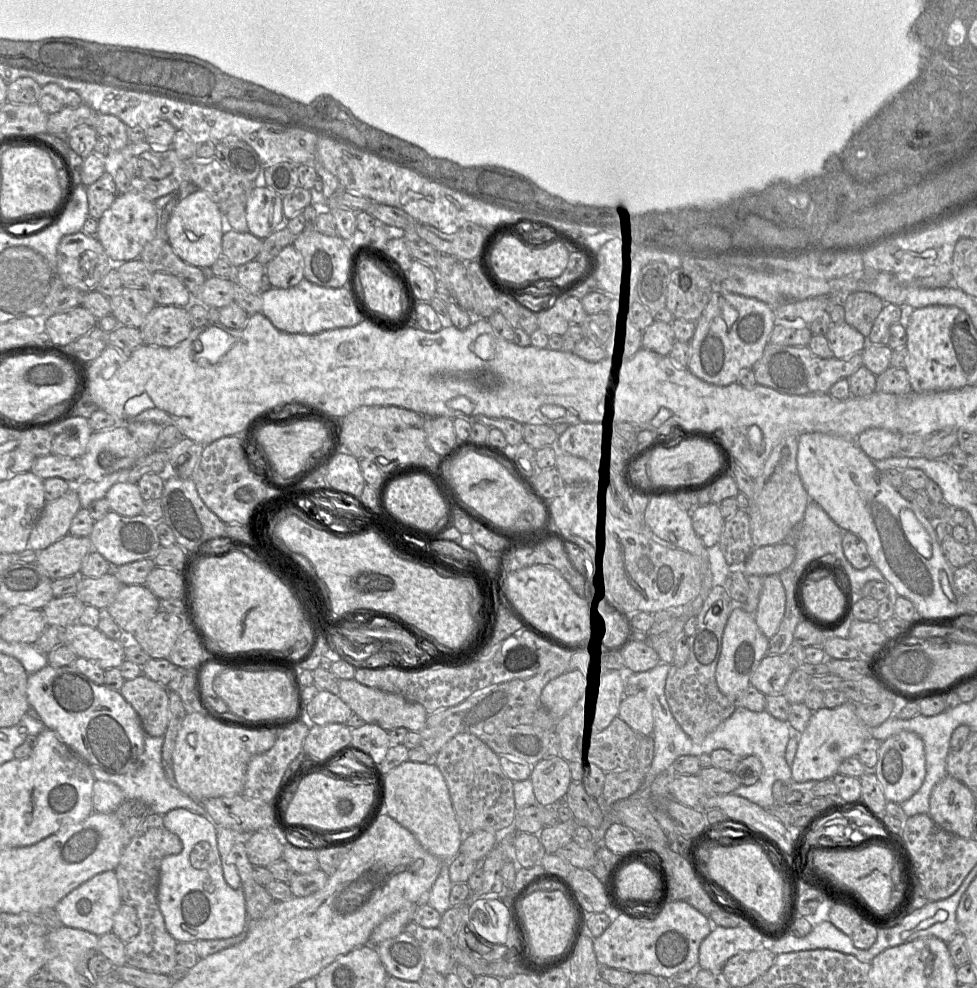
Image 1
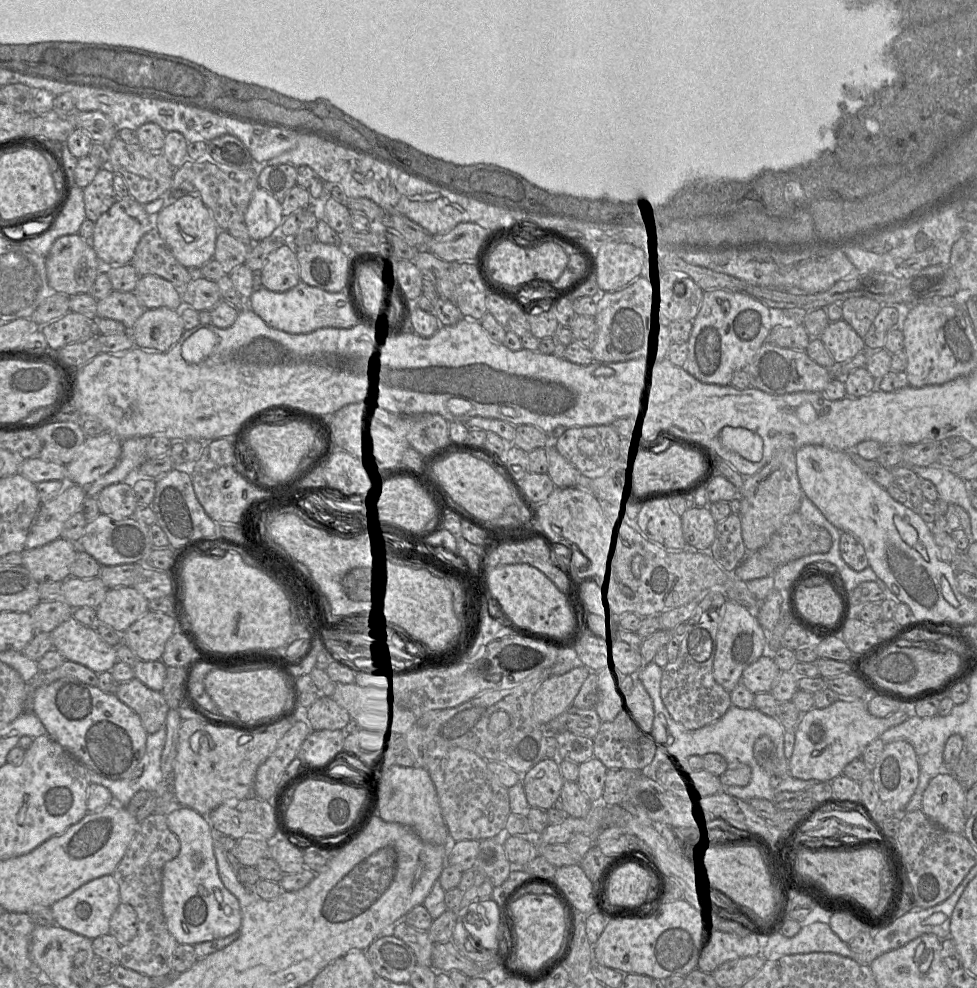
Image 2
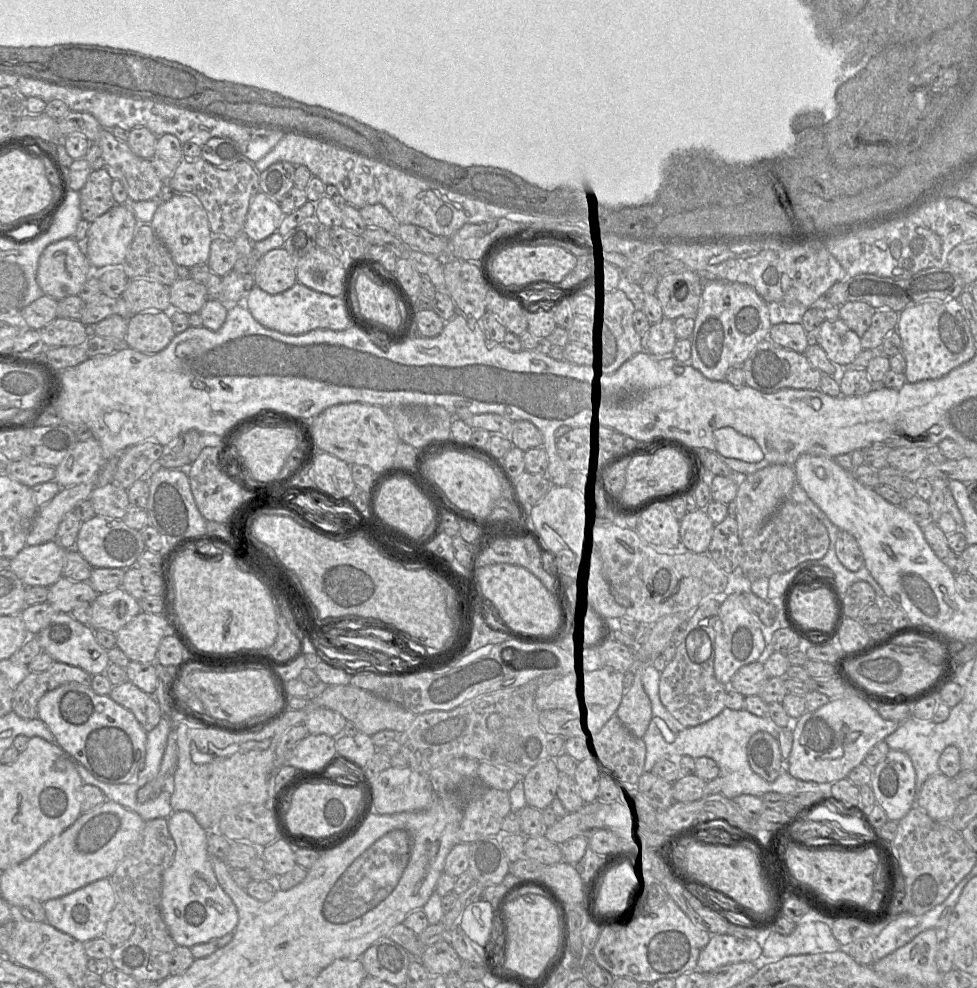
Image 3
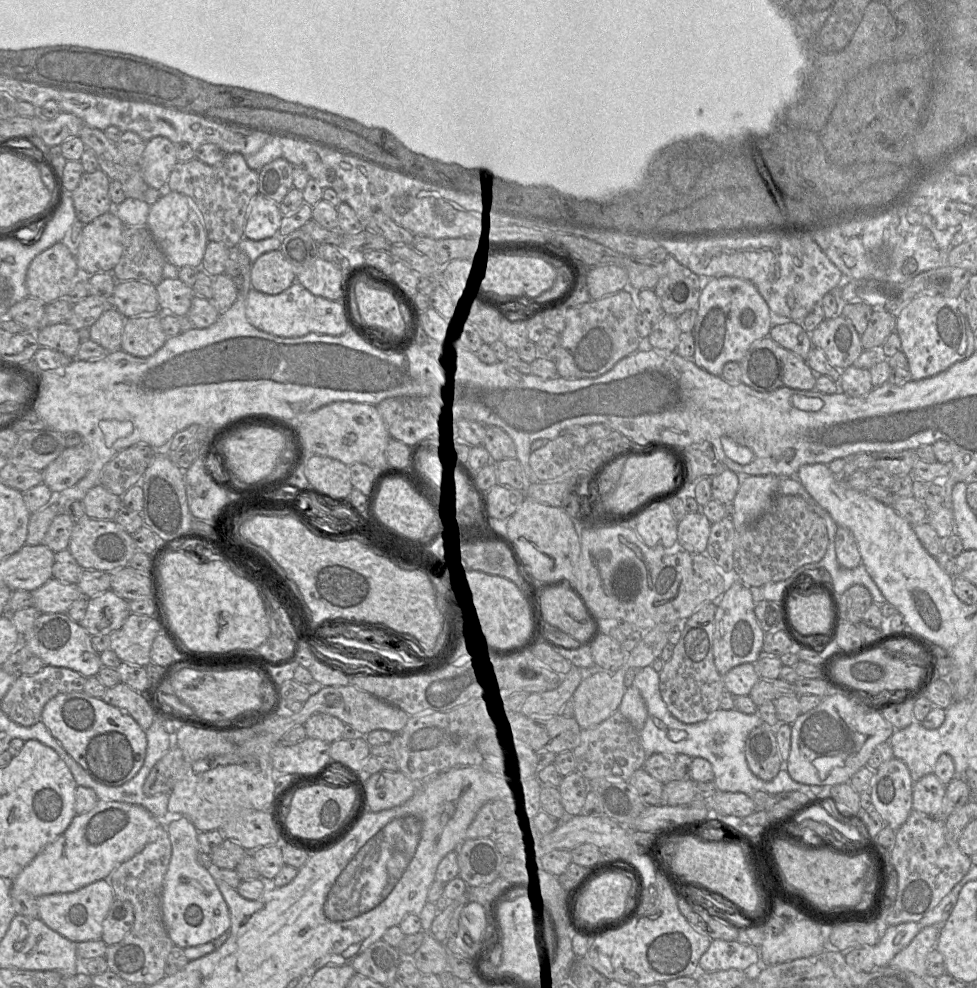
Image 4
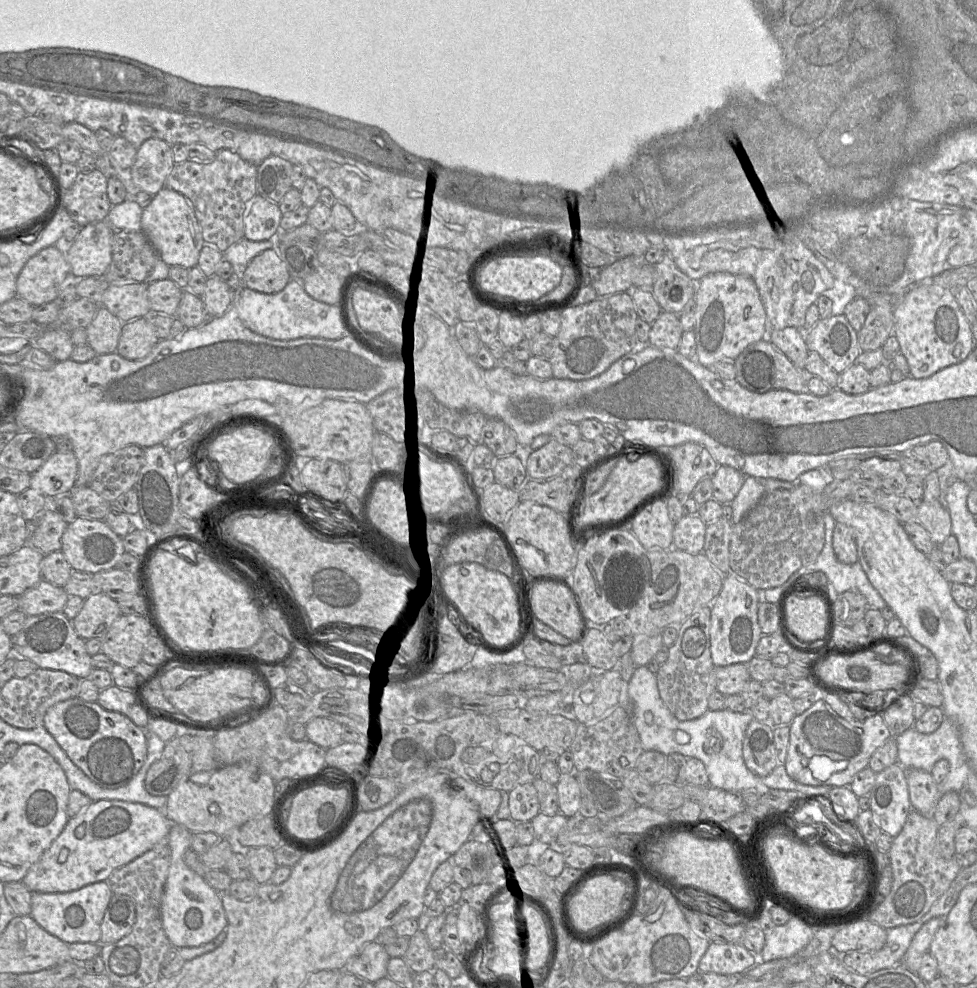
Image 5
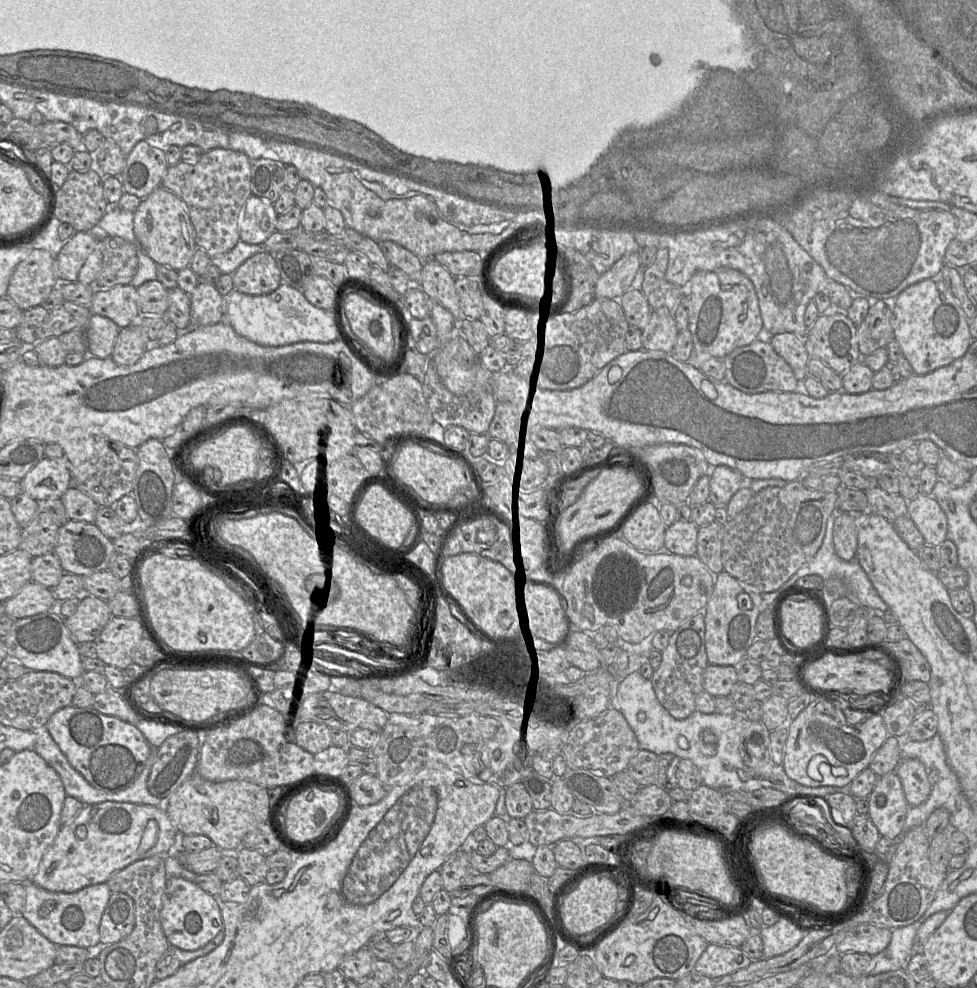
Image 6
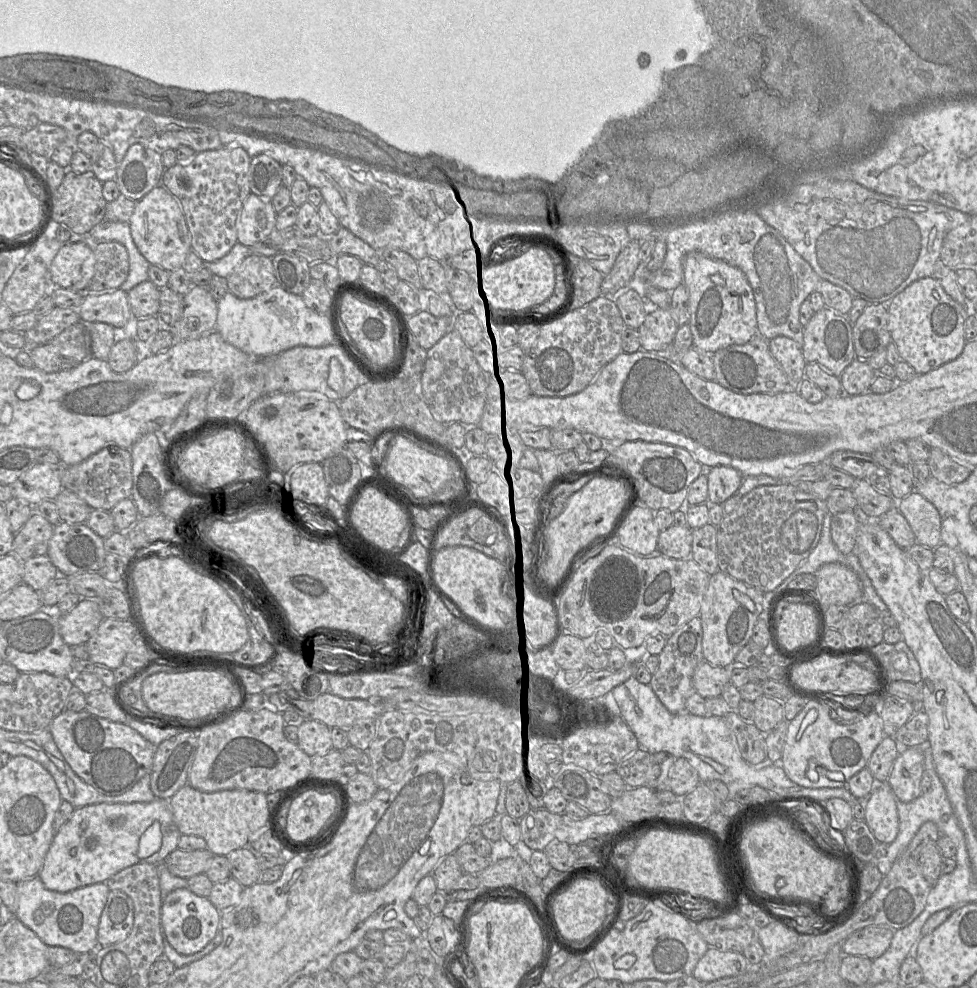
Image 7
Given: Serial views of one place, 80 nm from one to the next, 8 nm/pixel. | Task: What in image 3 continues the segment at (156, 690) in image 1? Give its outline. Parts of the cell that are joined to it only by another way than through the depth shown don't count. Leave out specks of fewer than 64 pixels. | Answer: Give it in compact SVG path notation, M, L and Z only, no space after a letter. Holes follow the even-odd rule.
M130 681L114 686L109 697L131 711L146 732L153 730L162 717L155 697L142 691Z

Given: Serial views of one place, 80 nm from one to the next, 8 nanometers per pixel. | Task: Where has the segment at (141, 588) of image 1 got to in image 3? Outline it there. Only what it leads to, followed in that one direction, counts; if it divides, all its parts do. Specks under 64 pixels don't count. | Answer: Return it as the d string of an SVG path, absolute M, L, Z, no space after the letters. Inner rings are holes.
M121 587L98 594L91 606L89 626L93 630L104 629L112 633L141 612L139 601Z

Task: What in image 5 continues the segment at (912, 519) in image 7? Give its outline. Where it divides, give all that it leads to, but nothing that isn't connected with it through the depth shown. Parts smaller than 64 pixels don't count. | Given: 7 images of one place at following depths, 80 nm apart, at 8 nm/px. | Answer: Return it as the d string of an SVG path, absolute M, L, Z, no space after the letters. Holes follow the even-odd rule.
M920 501L917 521L928 531L932 541L940 546L951 535L951 517L946 505L936 501Z

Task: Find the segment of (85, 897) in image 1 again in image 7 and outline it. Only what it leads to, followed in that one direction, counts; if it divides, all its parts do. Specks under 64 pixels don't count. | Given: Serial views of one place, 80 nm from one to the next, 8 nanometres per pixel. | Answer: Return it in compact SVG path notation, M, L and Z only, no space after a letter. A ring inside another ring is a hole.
M37 876L18 882L17 889L18 907L15 917L47 946L61 946L78 954L92 953L97 949L100 917L110 892L105 882L61 893L47 889Z

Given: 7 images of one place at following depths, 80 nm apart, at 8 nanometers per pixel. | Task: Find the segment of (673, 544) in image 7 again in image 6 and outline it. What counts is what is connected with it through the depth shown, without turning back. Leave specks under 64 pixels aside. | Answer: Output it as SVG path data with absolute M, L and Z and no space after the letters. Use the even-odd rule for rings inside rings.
M691 520L676 521L667 527L664 551L681 556L695 556L699 527Z

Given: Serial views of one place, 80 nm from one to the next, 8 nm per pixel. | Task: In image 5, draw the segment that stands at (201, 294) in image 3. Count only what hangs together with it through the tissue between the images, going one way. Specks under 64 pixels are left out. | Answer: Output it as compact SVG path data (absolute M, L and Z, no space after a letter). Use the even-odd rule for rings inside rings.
M168 278L148 284L148 299L151 313L175 317L182 290Z

